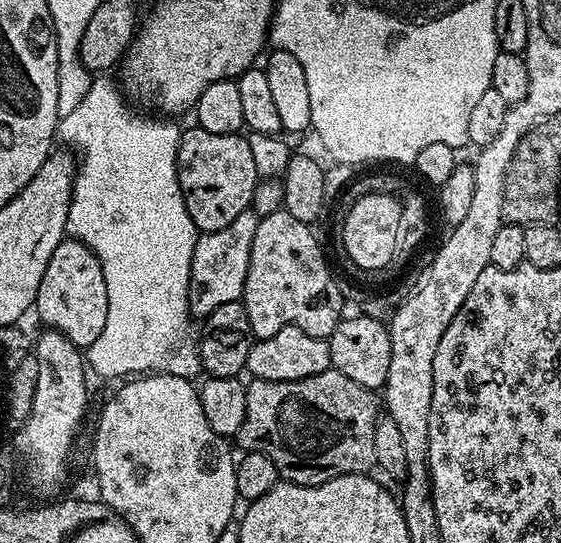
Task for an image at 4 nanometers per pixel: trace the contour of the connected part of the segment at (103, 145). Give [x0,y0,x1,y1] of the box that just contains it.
[59,78,202,378]

